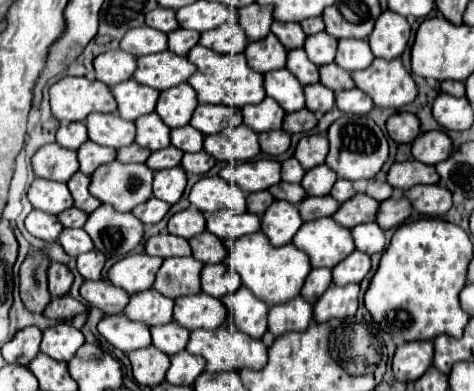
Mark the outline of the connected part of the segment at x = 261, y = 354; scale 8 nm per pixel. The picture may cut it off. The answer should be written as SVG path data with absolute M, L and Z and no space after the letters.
M226 324L216 330L192 330L186 350L206 360L206 368L204 368L206 372L228 372L228 370L242 370L242 368L262 370L268 360L268 352L262 340L250 340L250 336L242 336L242 332L234 328L234 324Z

